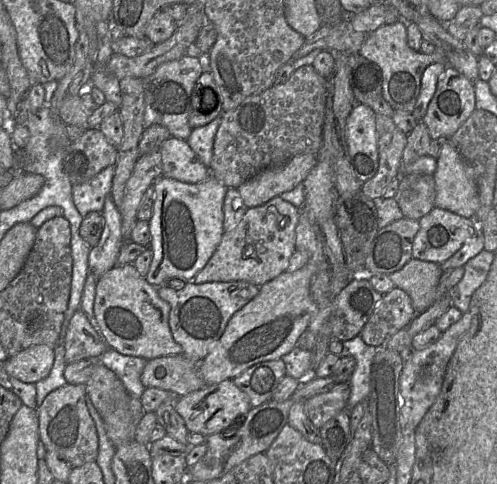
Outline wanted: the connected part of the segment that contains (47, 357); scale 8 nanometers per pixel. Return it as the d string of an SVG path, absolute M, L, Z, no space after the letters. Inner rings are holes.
M35 345L5 360L4 369L22 382L35 384L49 375L54 359L54 347Z

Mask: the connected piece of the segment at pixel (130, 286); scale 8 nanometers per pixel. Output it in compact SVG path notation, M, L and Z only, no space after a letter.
M133 264L117 265L97 278L96 322L110 348L123 355L150 360L182 354L183 348L174 340L169 326L170 309L169 303L159 296L157 287L148 283Z

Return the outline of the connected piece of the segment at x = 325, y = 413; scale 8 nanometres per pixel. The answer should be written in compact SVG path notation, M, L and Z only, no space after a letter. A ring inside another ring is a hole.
M347 382L338 383L329 391L316 394L304 401L304 410L313 425L320 429L340 411L348 409L349 396L350 385Z

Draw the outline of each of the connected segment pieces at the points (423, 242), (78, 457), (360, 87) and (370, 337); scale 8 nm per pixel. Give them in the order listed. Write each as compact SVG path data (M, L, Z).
M434 207L419 219L419 223L420 229L413 242L413 258L438 264L481 234L480 224L475 218L465 218L439 207Z
M65 384L49 393L36 408L39 419L39 438L46 450L53 450L64 456L72 467L96 462L99 440L95 422L86 406L86 385Z
M360 53L350 56L350 87L355 100L368 105L376 114L392 117L394 109L383 97L383 77L380 67Z
M394 287L382 296L359 335L367 345L379 348L392 335L407 328L415 317L410 296Z

